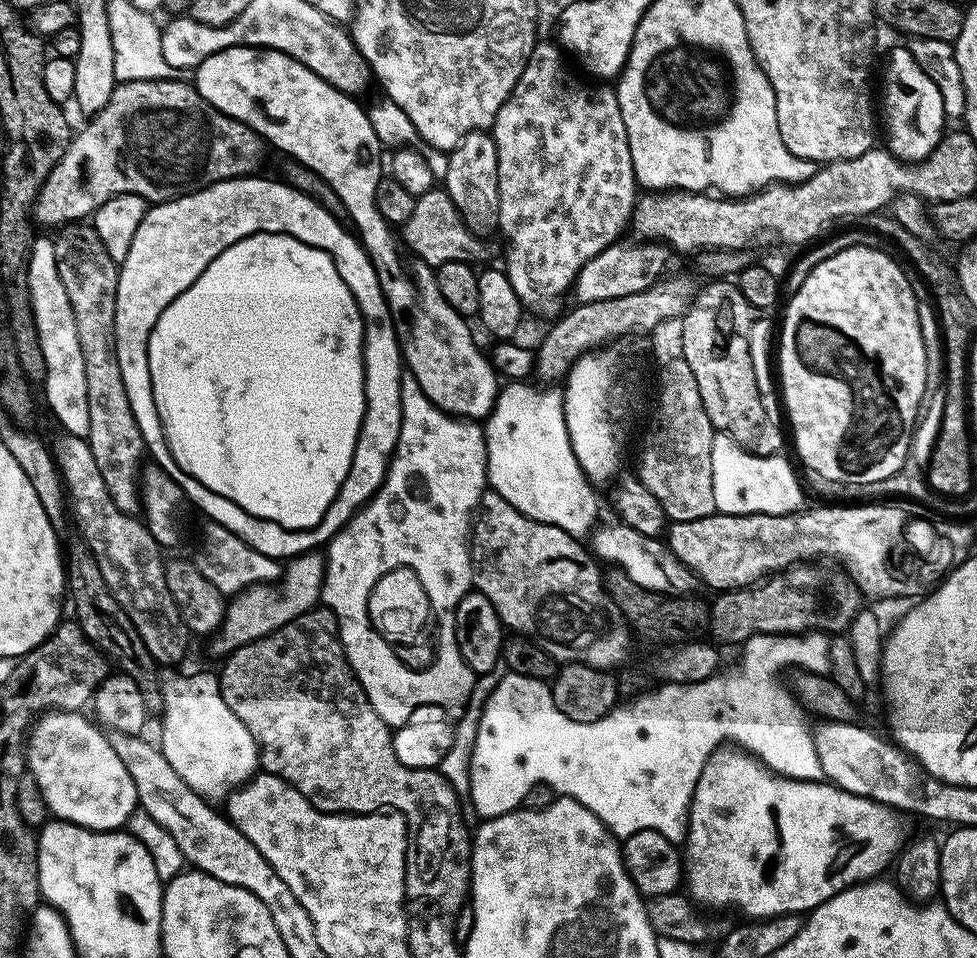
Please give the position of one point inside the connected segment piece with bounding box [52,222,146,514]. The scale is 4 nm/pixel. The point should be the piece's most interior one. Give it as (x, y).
(88, 274)

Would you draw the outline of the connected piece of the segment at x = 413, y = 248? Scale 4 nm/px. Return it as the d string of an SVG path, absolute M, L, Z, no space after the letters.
M434 186L429 192L415 197L412 213L404 220L402 230L404 230L402 240L409 253L417 261L425 260L429 266L445 264L451 260L477 262L476 260L484 256L484 244L476 237L479 235L465 224L454 202L440 186Z

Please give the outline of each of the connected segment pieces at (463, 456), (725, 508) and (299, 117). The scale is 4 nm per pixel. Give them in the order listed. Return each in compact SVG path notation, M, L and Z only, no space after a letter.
M411 374L400 381L400 428L388 471L379 490L356 515L340 529L342 546L356 546L376 550L376 572L384 566L398 570L418 570L426 594L438 612L456 612L461 598L474 584L474 565L470 551L470 525L478 508L478 501L486 491L487 450L484 429L477 421L450 416L443 412L418 386Z
M713 435L710 470L714 486L714 506L716 512L735 516L746 514L770 514L784 516L788 512L799 512L805 507L804 492L800 480L792 473L792 468L783 460L783 455L756 456L753 452L736 445L730 437Z
M236 44L232 48L223 48L220 52L211 52L210 55L204 57L199 64L195 65L196 80L194 79L194 87L196 93L205 100L210 106L214 106L222 114L226 114L230 118L234 118L238 122L242 122L248 128L253 128L257 134L262 137L269 145L272 144L277 148L278 153L285 157L292 157L300 163L304 163L310 170L320 175L321 178L333 188L338 198L341 199L342 206L345 207L349 217L353 216L356 220L376 220L378 213L376 210L376 185L382 179L382 164L376 161L376 143L378 137L376 130L372 126L369 113L364 112L355 104L353 97L347 92L340 92L332 84L327 84L322 78L318 78L318 74L311 72L306 66L302 66L302 62L298 62L293 56L287 56L284 52L279 52L273 48L257 48L251 44Z

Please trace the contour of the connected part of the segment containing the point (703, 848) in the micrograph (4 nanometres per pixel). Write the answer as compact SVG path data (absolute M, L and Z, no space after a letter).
M720 746L708 755L708 761L702 766L702 774L692 795L692 807L688 809L687 839L682 844L682 880L686 888L688 884L687 895L701 909L732 907L749 921L769 920L772 916L808 914L822 902L837 896L843 888L851 888L853 884L879 877L883 873L880 871L895 861L906 840L904 828L896 819L898 813L895 808L887 808L886 805L874 802L870 798L850 794L836 784L824 780L791 780L785 776L777 776L756 757L739 747Z

